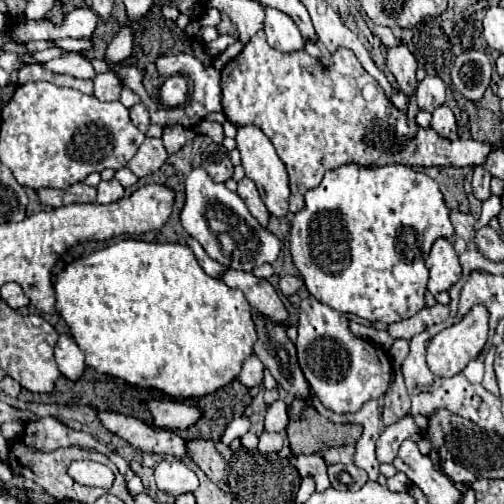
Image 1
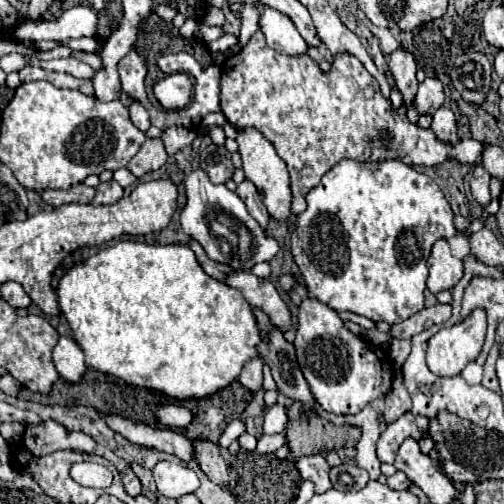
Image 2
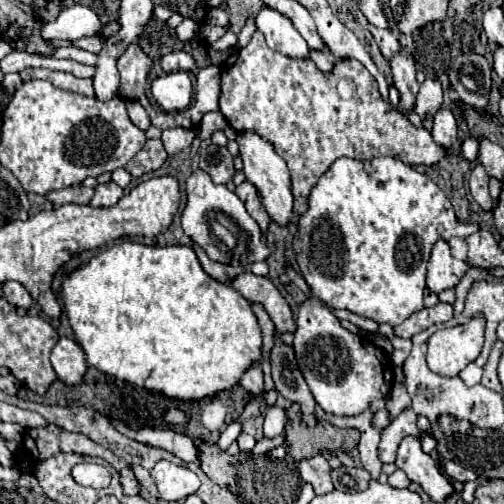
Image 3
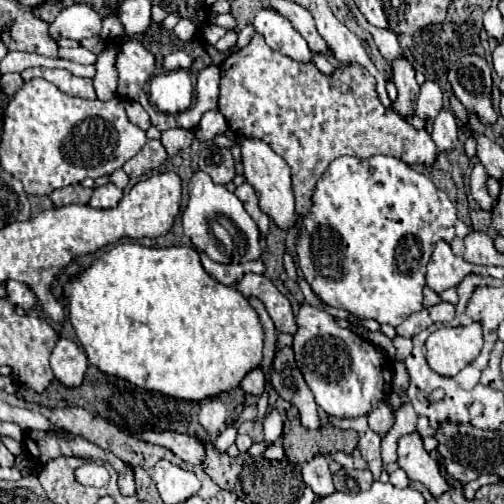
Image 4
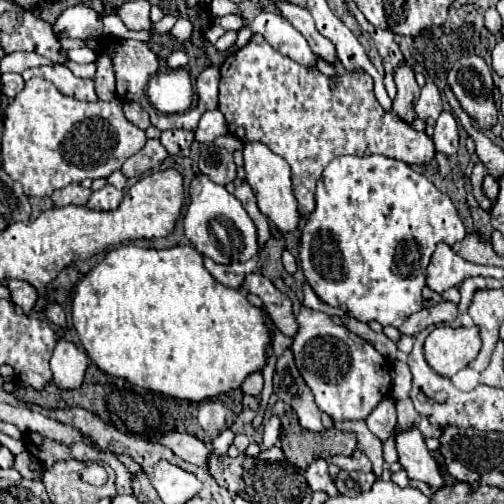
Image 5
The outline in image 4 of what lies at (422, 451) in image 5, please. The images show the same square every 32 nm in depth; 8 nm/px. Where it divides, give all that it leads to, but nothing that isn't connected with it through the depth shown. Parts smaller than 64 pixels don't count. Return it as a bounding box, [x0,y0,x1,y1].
[398,432,450,496]

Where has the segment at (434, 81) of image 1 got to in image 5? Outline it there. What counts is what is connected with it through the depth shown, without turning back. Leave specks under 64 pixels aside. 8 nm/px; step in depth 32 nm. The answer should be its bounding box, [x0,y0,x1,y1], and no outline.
[416,84,442,126]

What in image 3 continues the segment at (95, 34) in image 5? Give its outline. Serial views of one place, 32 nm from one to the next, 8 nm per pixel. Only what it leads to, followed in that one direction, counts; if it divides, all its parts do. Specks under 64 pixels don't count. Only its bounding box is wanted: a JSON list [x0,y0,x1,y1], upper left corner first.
[38,4,100,40]

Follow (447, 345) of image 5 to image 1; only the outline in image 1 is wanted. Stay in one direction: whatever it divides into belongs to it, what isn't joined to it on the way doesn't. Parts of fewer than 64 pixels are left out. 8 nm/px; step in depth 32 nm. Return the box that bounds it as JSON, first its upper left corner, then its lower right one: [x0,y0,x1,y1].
[426,304,488,376]

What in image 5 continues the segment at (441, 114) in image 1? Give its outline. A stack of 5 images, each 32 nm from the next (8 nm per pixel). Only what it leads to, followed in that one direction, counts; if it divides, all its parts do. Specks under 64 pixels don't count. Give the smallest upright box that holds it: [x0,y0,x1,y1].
[434,112,458,156]

